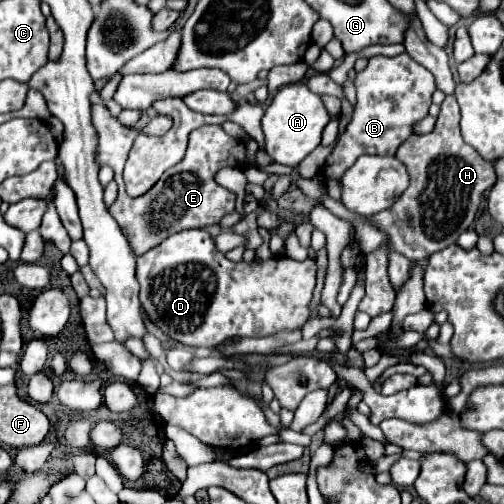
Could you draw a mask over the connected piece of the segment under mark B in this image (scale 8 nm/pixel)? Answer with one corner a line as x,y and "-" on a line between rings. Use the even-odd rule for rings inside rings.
401,43
397,45
369,45
357,53
345,53
345,59
339,67
333,67
329,71
329,77
343,85
347,81
347,73
353,69
355,61
365,57
369,59
369,65
357,73
355,77
355,89
357,89
357,105
351,119
351,125
347,131
339,137
329,163
323,165
321,173
327,179
339,179
361,155
395,155
397,147
413,133
413,125
421,121
429,113
431,95
437,89
433,75
413,61
407,53
401,53
-
383,55
395,55
395,57
383,57

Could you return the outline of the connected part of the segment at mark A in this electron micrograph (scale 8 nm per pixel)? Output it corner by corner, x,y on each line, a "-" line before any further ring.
291,83
281,87
261,121
267,139
265,149
269,157
281,165
289,165
289,167
299,165
321,143
321,133
329,123
329,119
331,117
323,105
321,95
309,91
305,83

